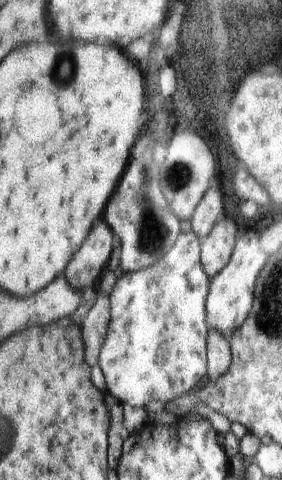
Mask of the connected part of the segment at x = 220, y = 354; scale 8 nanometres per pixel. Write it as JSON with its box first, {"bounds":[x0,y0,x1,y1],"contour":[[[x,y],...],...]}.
{"bounds":[208,326,233,380],"contour":[[[211,326],[209,336],[209,374],[208,380],[220,380],[232,368],[233,348],[231,340],[224,336],[220,330]]]}

